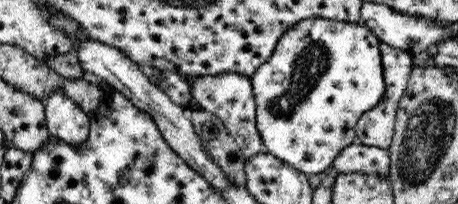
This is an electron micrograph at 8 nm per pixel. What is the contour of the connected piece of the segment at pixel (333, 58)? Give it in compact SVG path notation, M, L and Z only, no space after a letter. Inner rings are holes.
M311 17L281 35L271 61L250 76L256 105L256 124L265 151L306 176L329 167L342 149L356 142L356 123L362 113L382 100L385 84L380 39L363 23Z

